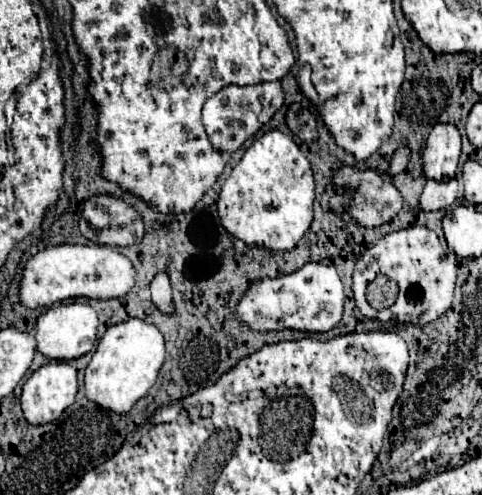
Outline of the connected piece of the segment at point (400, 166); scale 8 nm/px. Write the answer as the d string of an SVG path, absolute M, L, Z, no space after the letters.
M405 143L401 145L399 149L395 149L393 157L391 157L391 165L389 165L389 173L391 175L397 175L397 173L403 173L407 163L409 163L409 157L411 157L411 147Z

